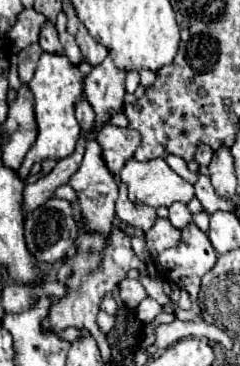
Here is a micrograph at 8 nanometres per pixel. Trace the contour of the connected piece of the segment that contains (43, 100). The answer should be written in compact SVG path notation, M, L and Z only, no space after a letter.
M43 53L29 87L35 97L37 139L35 139L33 147L29 149L29 153L25 155L25 161L21 165L23 173L27 173L35 163L41 163L45 159L59 161L59 159L69 157L75 151L75 143L77 143L77 137L81 131L73 109L75 109L75 101L79 101L79 97L83 97L83 81L81 81L79 69L73 67L67 57Z

